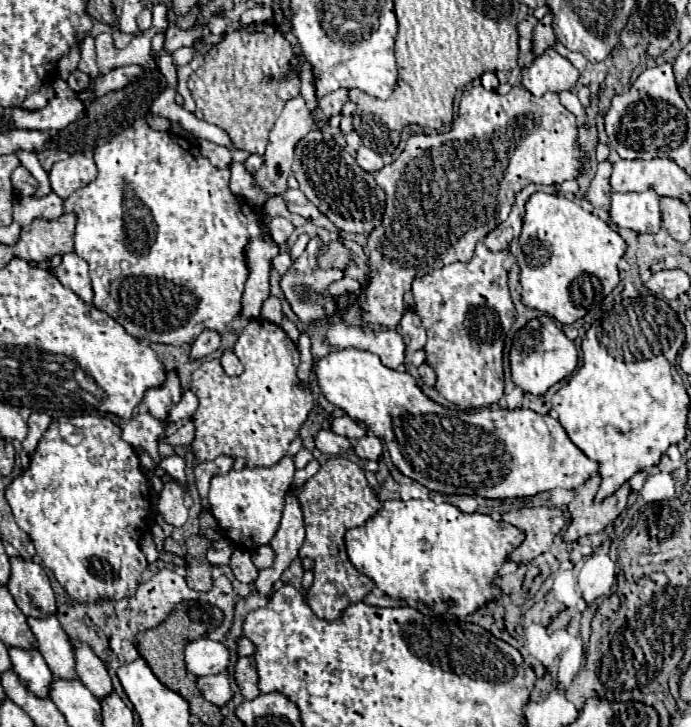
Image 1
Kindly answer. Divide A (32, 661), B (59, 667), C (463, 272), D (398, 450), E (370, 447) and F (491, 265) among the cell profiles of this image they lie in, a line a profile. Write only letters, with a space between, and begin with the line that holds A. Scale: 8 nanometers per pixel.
A
B
C F
D
E

